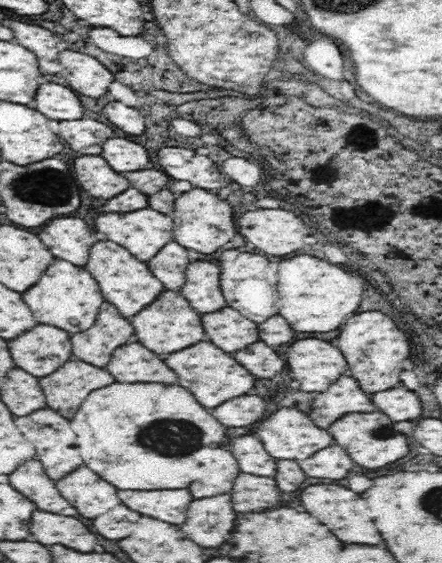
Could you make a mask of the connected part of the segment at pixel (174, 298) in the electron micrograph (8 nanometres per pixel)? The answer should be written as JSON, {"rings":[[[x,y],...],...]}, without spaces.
{"rings":[[[163,290],[145,310],[141,310],[129,320],[133,322],[133,328],[135,328],[135,340],[163,358],[169,356],[171,352],[179,352],[183,348],[189,348],[197,342],[207,340],[201,314],[197,314],[191,308],[189,300],[177,290]]]}

